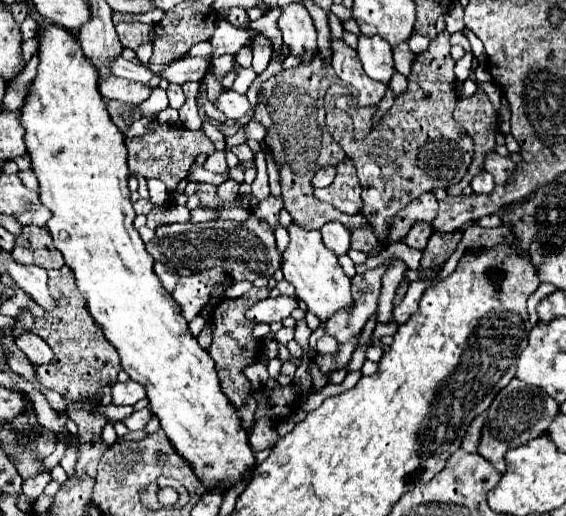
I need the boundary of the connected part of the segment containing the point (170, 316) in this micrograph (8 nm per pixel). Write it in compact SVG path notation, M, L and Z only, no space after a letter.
M51 23L49 27L41 27L37 31L37 39L39 67L27 89L19 119L25 127L25 145L31 157L31 169L39 179L41 203L53 213L47 223L53 243L63 253L65 265L73 271L91 317L97 321L107 341L117 349L123 371L145 387L149 409L159 417L161 429L177 453L191 463L195 475L207 489L219 485L233 487L255 467L255 453L249 447L247 431L241 427L237 409L219 387L213 359L191 335L171 293L161 287L161 281L153 271L153 257L147 253L139 231L133 227L135 211L127 187L129 171L125 135L113 127L113 121L105 111L105 101L97 91L99 71L83 55L81 43L77 43L77 37L69 29Z

